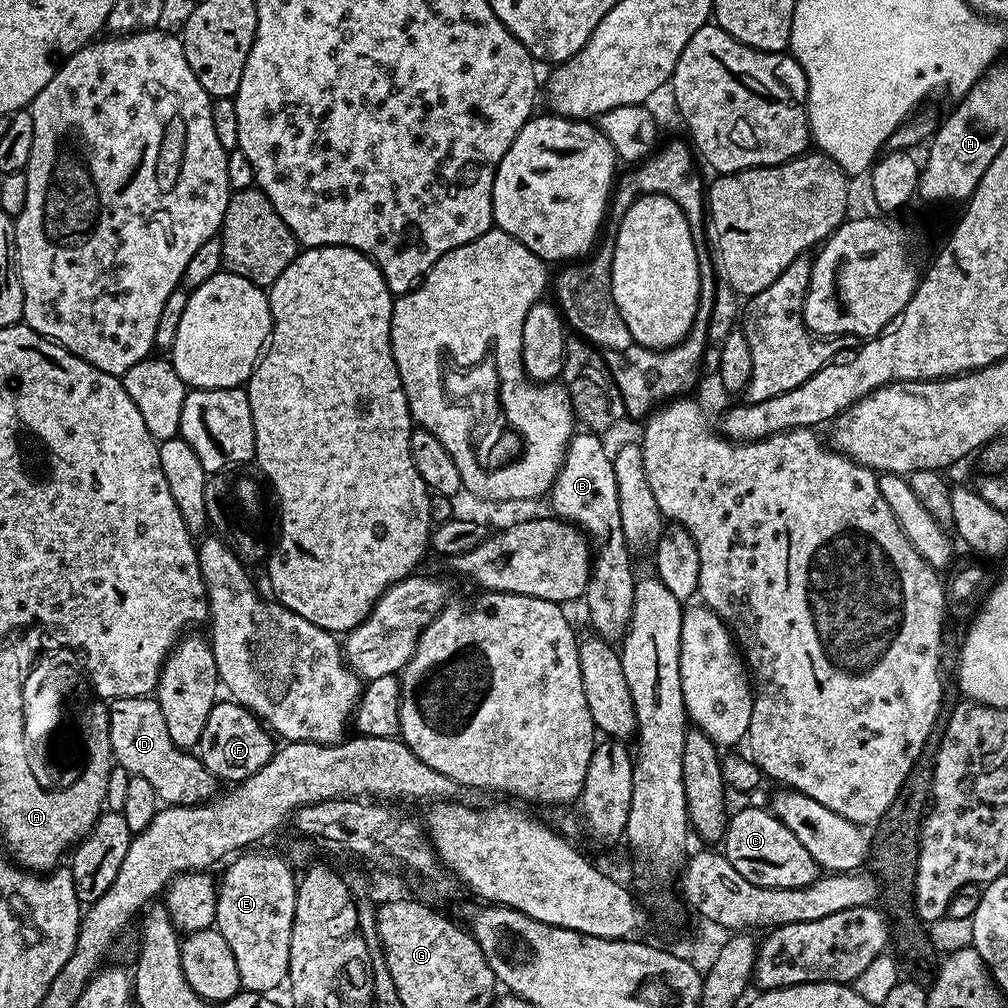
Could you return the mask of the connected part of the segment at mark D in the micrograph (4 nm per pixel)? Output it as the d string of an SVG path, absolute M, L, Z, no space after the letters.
M152 696L111 701L109 732L113 761L126 769L129 776L146 778L165 805L203 804L217 795L216 776L206 770L197 755L174 746L174 738L170 738L170 730L166 730L166 718L162 718L160 703Z

